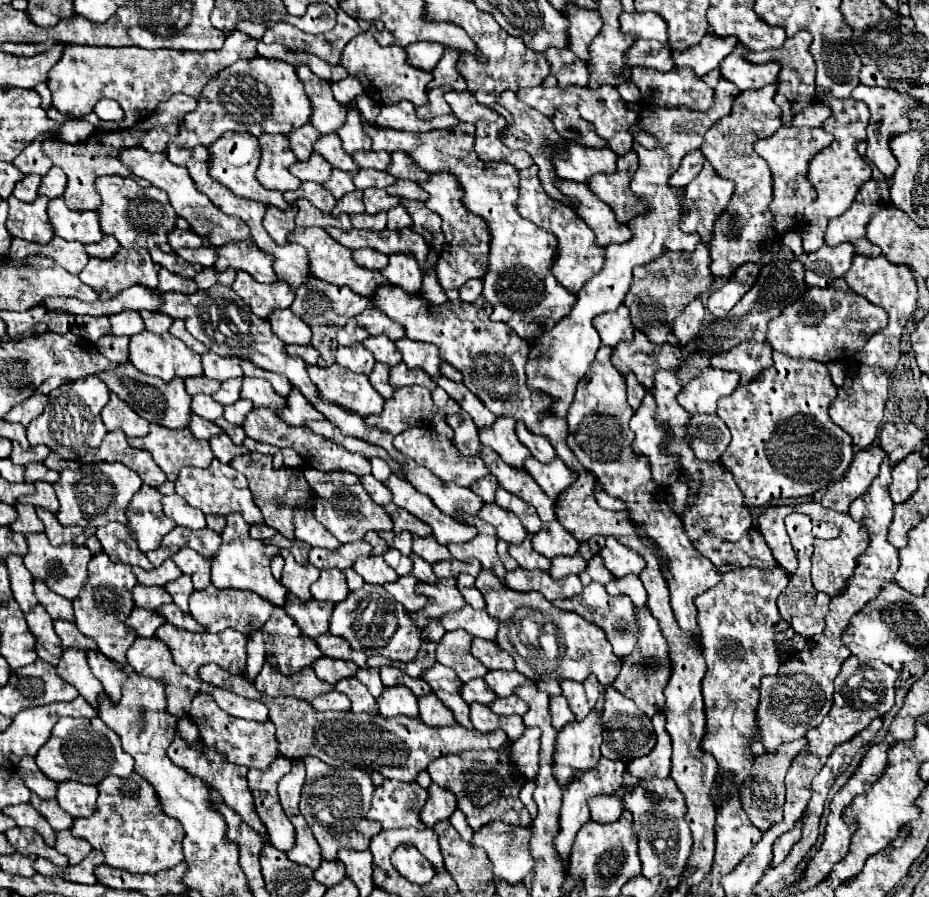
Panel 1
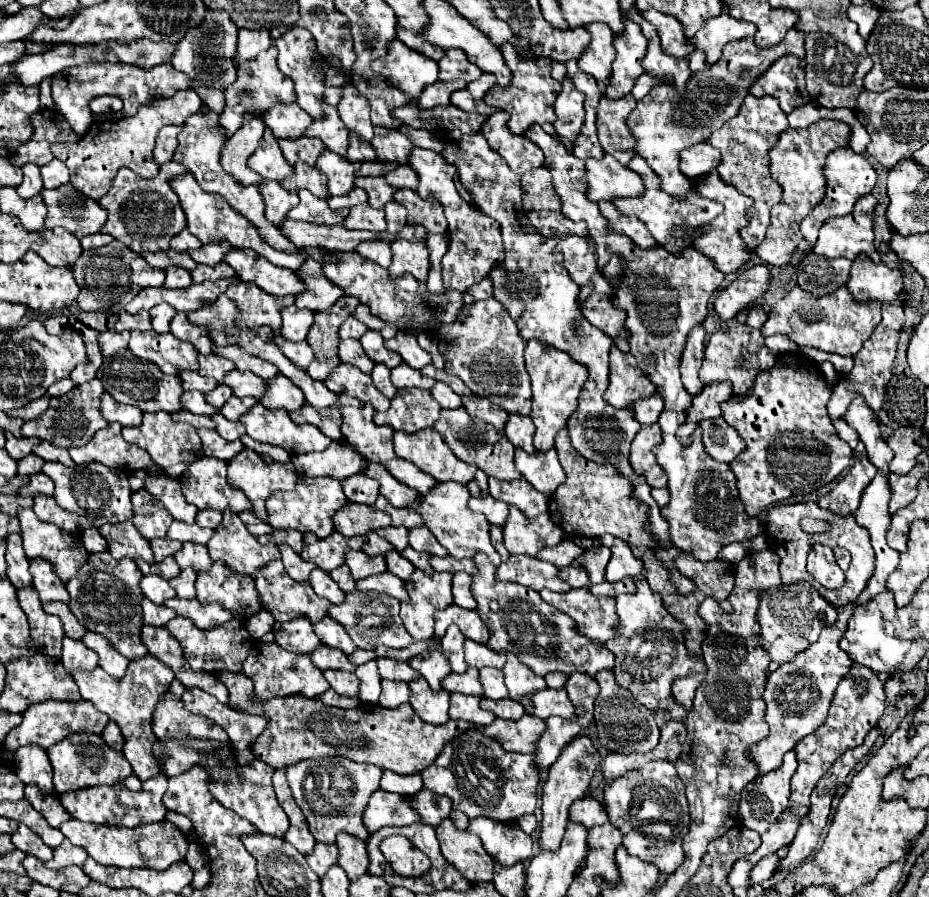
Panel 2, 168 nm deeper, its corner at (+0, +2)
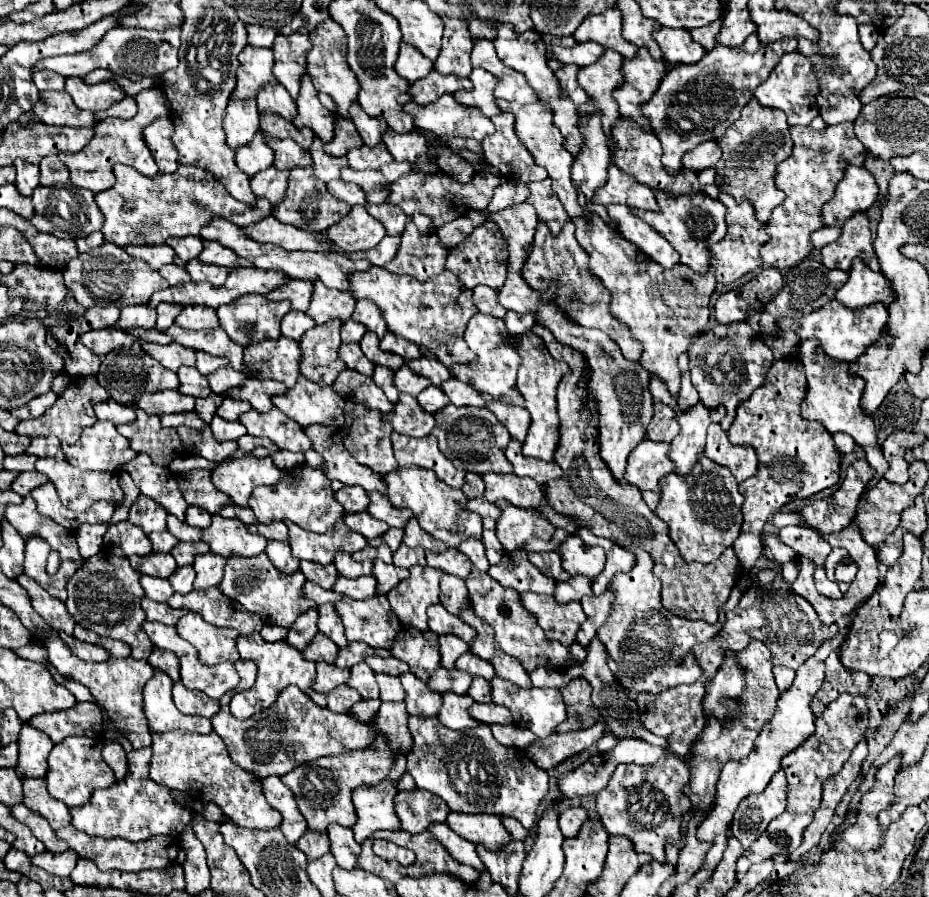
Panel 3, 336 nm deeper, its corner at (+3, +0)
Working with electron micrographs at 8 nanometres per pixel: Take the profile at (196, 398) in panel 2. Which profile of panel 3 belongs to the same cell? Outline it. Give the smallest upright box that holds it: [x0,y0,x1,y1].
[132,391,196,415]

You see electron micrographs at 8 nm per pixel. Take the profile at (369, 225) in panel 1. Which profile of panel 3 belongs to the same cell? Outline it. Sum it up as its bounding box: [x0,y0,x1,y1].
[328,205,384,253]

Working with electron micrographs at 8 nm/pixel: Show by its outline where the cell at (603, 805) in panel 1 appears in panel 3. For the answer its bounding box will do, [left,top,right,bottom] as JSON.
[558,807,588,837]

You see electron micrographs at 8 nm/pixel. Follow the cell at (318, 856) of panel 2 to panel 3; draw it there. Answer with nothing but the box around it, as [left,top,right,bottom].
[298,829,330,861]

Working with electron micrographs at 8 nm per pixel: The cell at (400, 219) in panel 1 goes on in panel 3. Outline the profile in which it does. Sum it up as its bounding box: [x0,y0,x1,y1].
[366,203,408,235]

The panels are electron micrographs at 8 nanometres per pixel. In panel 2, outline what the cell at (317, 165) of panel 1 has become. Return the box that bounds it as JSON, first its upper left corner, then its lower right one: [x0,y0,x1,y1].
[279,137,325,167]

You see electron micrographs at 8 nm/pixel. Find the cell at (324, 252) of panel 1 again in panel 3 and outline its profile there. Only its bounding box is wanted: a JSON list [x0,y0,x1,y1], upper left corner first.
[350,267,478,367]

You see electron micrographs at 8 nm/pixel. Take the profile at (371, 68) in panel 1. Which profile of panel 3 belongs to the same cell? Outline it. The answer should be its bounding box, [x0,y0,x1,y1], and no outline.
[396,43,434,83]

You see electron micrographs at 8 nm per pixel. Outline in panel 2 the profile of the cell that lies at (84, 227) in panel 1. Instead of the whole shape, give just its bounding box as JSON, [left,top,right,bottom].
[41,183,107,239]

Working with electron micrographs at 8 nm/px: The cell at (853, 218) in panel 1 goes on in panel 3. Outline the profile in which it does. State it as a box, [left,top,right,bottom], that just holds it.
[822,215,880,271]

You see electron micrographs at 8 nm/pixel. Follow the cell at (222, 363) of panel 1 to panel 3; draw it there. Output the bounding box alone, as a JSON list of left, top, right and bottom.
[196,351,228,375]

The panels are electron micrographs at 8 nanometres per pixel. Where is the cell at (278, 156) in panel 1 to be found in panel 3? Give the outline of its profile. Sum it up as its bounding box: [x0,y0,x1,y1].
[236,131,274,175]

